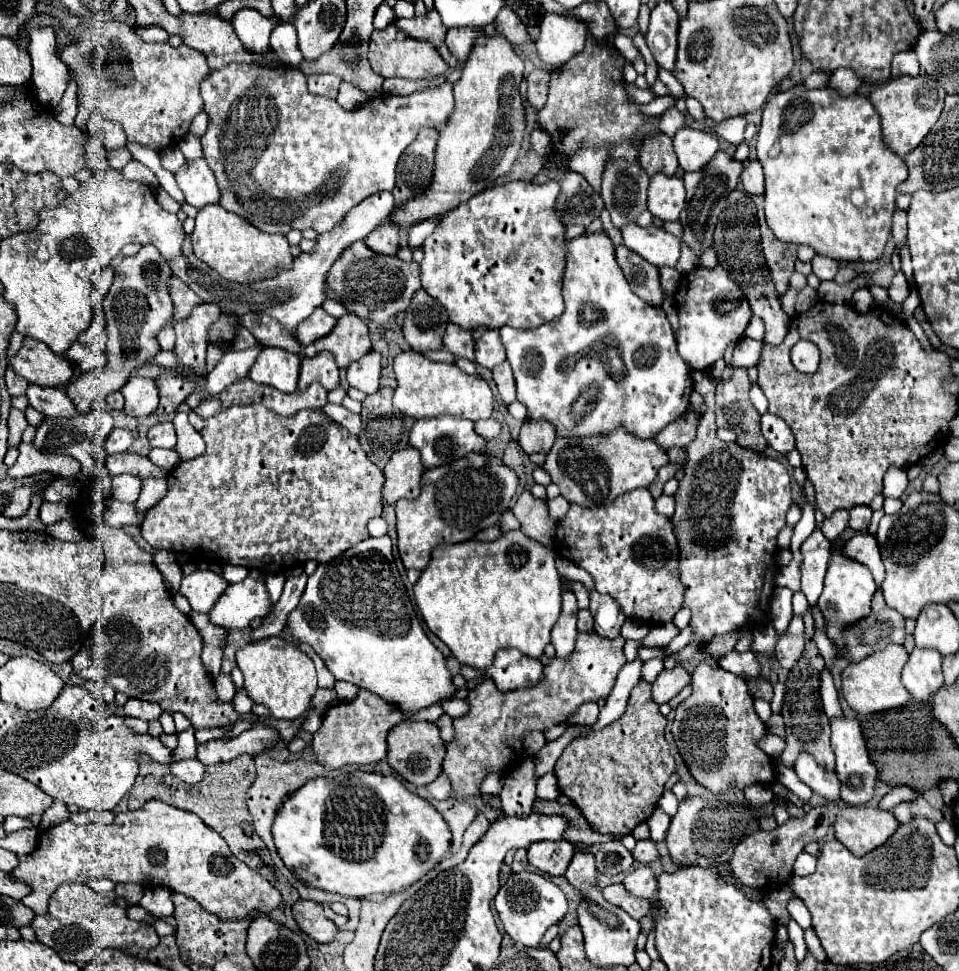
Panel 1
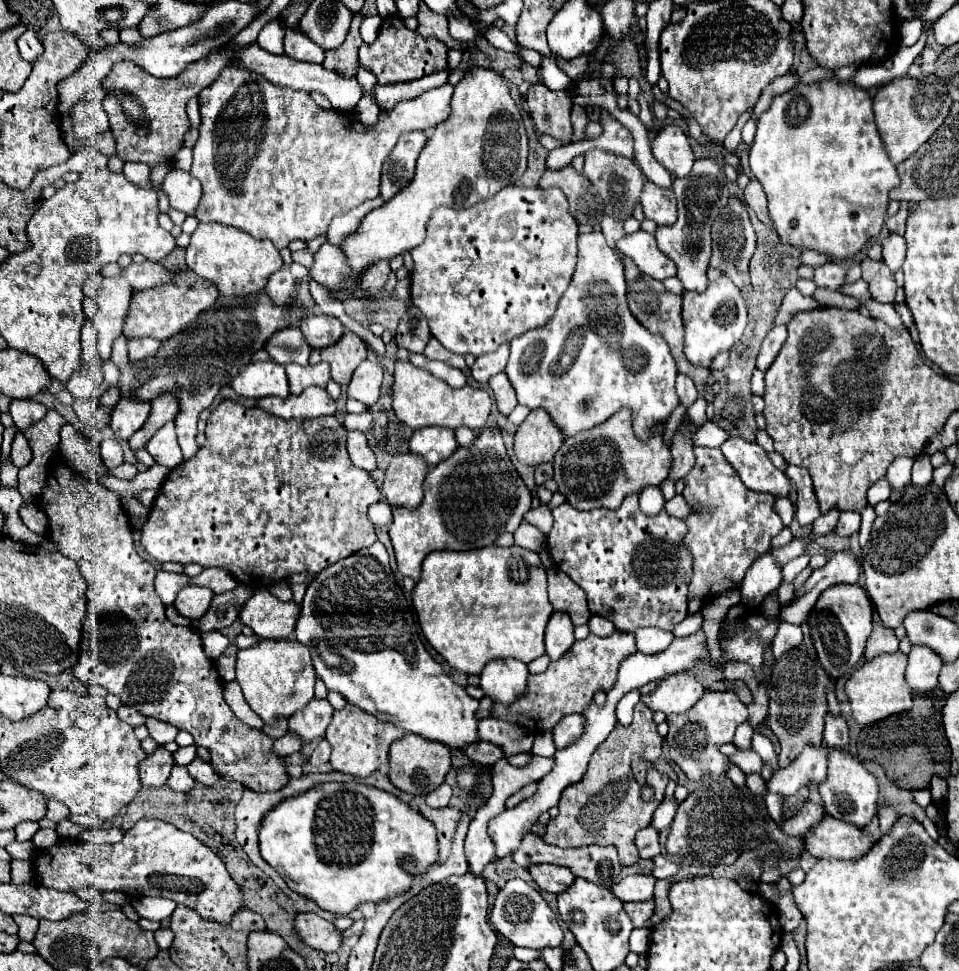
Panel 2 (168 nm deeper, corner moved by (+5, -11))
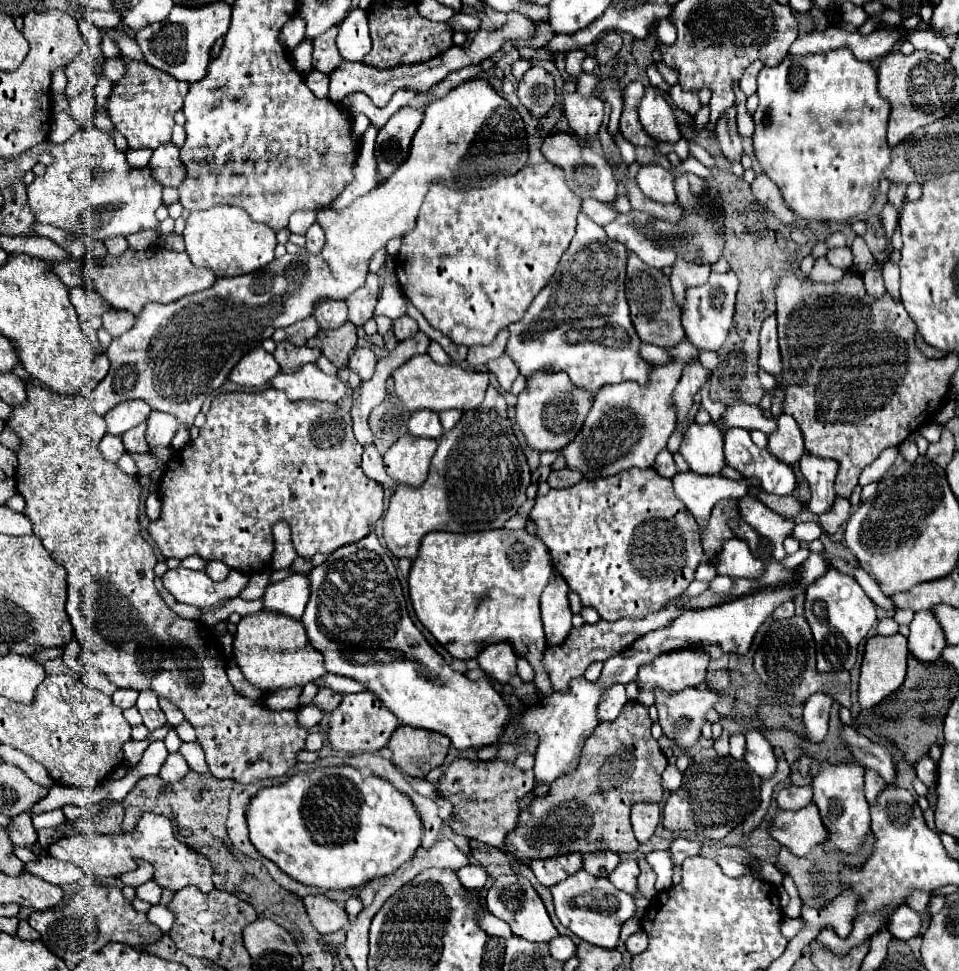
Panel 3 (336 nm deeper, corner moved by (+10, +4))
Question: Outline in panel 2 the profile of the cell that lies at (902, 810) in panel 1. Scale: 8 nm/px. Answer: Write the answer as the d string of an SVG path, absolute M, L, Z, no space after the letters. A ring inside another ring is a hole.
M880 804L878 806L878 820L880 820L880 830L888 832L892 828L892 824L898 820L898 814L892 806L888 804Z

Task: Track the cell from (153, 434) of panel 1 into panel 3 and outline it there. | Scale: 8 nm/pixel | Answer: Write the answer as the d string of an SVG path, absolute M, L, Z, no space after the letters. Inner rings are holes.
M151 411L147 423L147 443L151 447L171 447L173 435L177 431L177 421L167 413Z

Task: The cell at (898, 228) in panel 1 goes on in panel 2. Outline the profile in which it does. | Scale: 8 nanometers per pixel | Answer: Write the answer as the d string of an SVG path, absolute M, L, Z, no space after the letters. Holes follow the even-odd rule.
M900 202L900 210L890 216L886 220L890 232L896 232L896 234L904 234L904 224L906 224L906 218L908 218L908 202Z

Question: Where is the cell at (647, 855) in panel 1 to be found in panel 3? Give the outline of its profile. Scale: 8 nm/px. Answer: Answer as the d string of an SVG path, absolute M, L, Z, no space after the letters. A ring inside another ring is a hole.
M677 837L677 839L673 839L673 843L671 843L671 847L669 847L671 861L673 861L675 865L681 865L683 859L687 859L687 857L691 857L691 855L699 855L699 849L701 849L699 843L695 843L695 841L691 841L691 839L685 839L685 837Z

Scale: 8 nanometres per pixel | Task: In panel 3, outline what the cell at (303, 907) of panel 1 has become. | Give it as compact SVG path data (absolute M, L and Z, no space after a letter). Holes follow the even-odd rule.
M309 895L303 899L303 903L305 903L307 915L309 915L313 927L321 935L335 933L347 923L347 913L345 913L343 903L335 903L327 897L321 897L321 895L317 895L317 897Z

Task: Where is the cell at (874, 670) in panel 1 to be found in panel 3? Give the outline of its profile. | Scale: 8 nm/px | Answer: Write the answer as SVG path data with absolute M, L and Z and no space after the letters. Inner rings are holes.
M895 633L891 637L881 637L873 635L867 639L863 661L861 661L861 673L859 673L859 705L861 709L871 709L875 707L881 699L897 691L903 681L905 681L905 671L907 671L907 639L901 633Z

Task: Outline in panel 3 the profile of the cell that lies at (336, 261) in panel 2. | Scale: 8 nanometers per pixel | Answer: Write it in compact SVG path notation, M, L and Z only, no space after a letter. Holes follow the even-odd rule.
M313 223L313 225L309 227L309 231L307 231L305 237L307 237L305 249L307 249L311 255L319 255L321 249L323 249L323 243L325 243L325 233L323 233L323 229L319 227L319 223Z

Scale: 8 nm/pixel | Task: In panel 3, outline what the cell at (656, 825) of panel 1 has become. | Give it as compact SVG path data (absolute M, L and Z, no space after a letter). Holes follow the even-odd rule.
M669 765L665 771L663 771L663 779L661 779L661 785L663 785L663 791L665 793L673 793L681 787L681 773L677 771L675 765Z

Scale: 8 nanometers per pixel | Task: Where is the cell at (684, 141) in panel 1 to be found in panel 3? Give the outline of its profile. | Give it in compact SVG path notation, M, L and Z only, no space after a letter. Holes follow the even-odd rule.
M645 89L645 97L639 105L639 121L647 135L661 143L675 145L681 139L673 109L657 89Z

